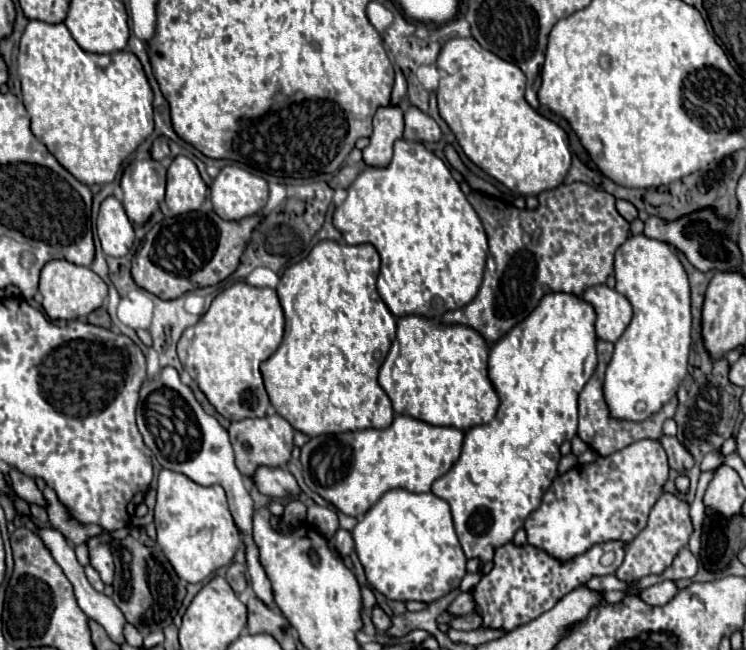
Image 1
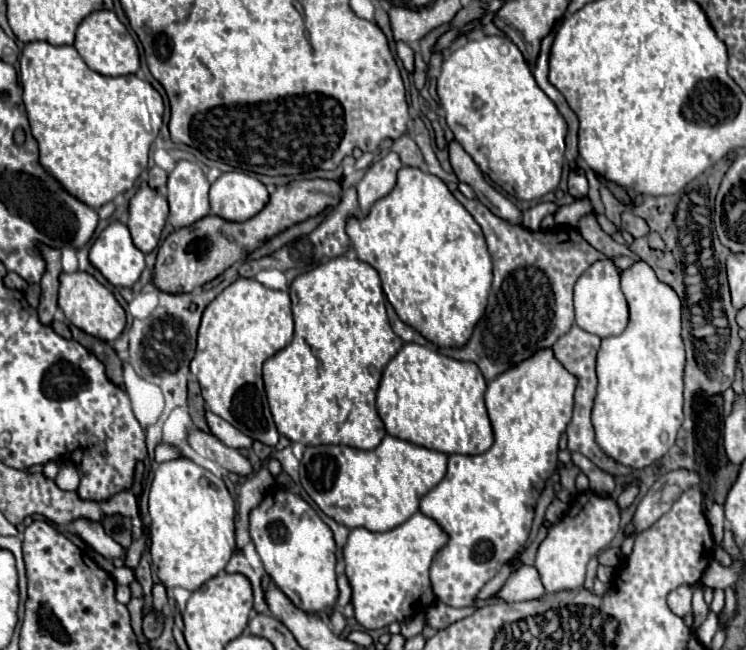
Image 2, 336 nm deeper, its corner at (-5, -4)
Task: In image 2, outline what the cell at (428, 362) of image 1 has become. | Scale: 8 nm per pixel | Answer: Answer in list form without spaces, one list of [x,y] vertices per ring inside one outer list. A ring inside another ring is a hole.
[[[406,343],[386,365],[376,395],[386,433],[446,455],[480,455],[494,443],[484,405],[486,379],[474,363],[450,359],[418,343]]]

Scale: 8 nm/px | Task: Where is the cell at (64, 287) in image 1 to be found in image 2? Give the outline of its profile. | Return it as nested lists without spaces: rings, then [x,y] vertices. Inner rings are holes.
[[[76,271],[76,273],[62,273],[60,275],[60,297],[58,305],[64,311],[64,315],[70,319],[72,325],[82,329],[84,333],[98,337],[102,341],[112,343],[120,337],[120,333],[126,327],[126,311],[116,301],[112,291],[108,291],[102,283],[98,283],[92,275]]]

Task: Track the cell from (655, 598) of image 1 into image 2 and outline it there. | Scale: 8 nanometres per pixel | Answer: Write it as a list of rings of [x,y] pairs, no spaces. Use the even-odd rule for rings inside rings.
[[[682,585],[682,587],[674,589],[668,595],[668,607],[678,617],[688,617],[690,611],[692,611],[692,587],[690,585]]]

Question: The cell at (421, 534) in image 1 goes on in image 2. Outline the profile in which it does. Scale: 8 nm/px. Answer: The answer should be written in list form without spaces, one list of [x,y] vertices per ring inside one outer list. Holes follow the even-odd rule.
[[[420,511],[406,523],[386,533],[372,533],[368,529],[352,529],[344,545],[346,577],[352,587],[354,617],[364,629],[382,629],[390,623],[402,623],[406,617],[426,611],[436,599],[430,591],[430,563],[434,551],[446,545],[446,535],[438,531],[438,523],[426,519]]]

